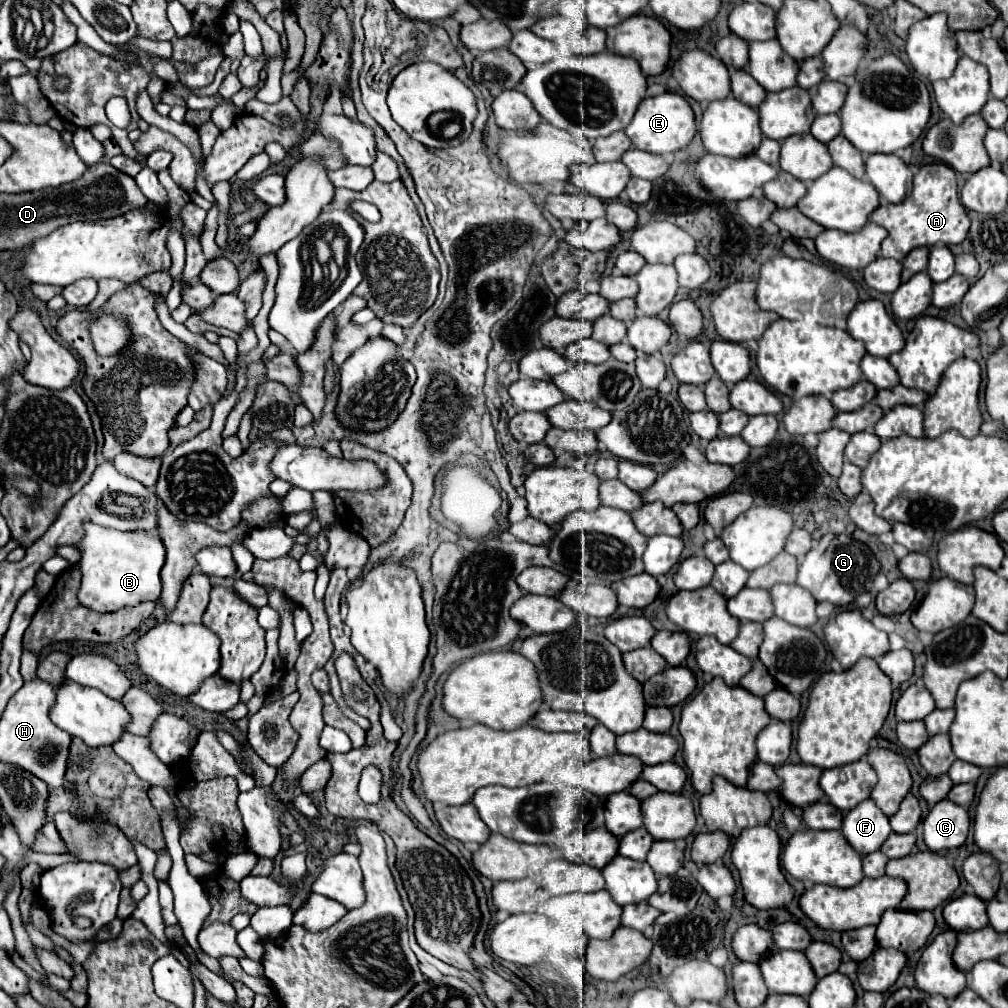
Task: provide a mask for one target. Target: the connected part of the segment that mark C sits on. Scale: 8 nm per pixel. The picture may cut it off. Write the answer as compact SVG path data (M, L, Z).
M949 800L937 802L923 820L923 842L931 852L959 848L969 834L969 814Z

